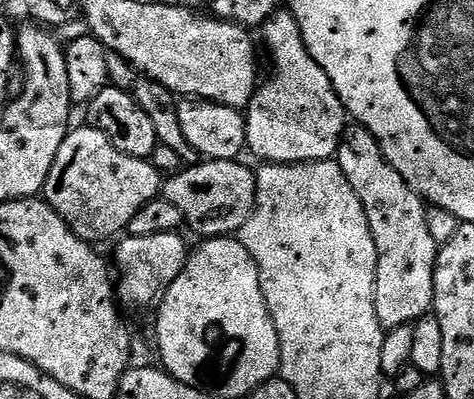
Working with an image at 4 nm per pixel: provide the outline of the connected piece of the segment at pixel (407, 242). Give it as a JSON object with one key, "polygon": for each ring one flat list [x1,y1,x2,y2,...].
{"polygon":[[347,123,346,129,342,132,342,139,338,141,336,159,340,170,344,170,344,178,348,178,352,190,356,190,356,198,360,198,364,206,364,214,368,218,368,226,376,242,378,255,374,287,376,318,384,330,399,328,405,324,415,325,422,317,431,315,434,306,434,271,440,246,432,242,432,234,428,234,426,218,428,205,417,192,412,190,412,186,408,186,400,170,396,170,392,162,388,162,388,158,382,153,380,141,363,124]]}

